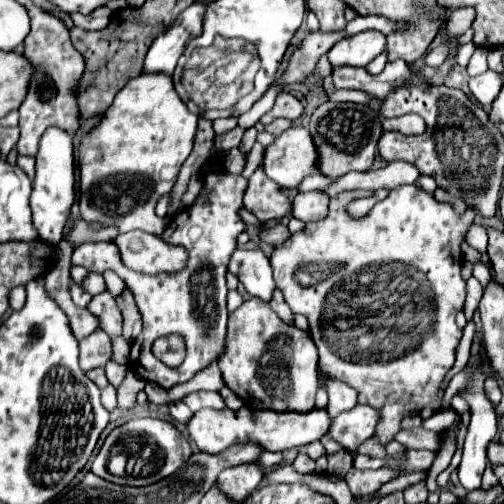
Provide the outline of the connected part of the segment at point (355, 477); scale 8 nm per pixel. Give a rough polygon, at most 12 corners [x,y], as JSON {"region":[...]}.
{"region":[[386,465],[378,470],[351,468],[345,481],[354,496],[369,496],[403,475]]}

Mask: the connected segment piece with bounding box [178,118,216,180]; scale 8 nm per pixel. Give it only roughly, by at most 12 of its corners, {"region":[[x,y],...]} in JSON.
{"region":[[198,120],[194,150],[178,178],[190,176],[206,164],[214,148],[212,122]]}

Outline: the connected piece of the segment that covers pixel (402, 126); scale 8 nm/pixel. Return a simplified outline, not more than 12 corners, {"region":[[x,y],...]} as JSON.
{"region":[[418,114],[384,118],[384,130],[406,136],[422,134],[426,124]]}

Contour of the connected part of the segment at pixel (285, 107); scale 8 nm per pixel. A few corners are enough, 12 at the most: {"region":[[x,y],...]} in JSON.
{"region":[[282,92],[262,124],[268,126],[276,118],[298,120],[304,106],[290,92]]}

